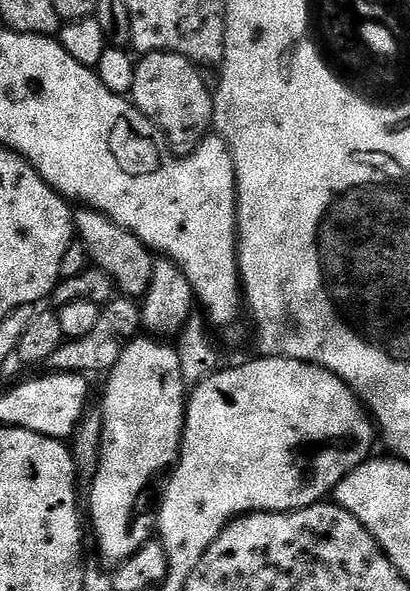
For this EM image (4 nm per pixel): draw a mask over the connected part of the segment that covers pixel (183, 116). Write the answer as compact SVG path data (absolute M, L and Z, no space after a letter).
M150 51L136 60L135 85L131 103L138 116L146 115L161 130L174 156L192 153L213 127L214 92L205 84L197 64L170 51Z

